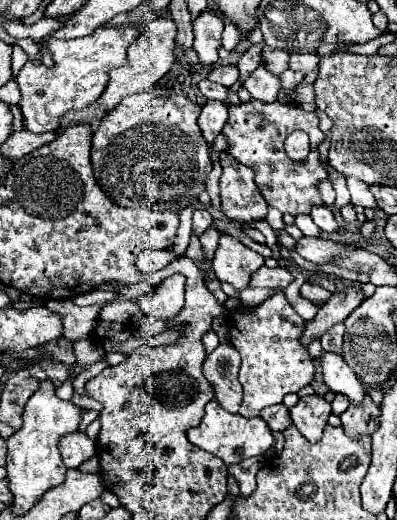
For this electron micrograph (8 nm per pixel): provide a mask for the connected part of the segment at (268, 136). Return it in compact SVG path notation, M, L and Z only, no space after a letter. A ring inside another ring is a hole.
M252 99L248 103L242 103L240 107L230 105L230 117L224 125L224 133L230 137L230 153L236 157L236 161L254 171L254 183L260 189L262 197L268 201L268 205L294 217L300 213L310 213L312 205L322 205L314 183L328 179L328 175L316 155L318 141L322 141L324 137L318 127L316 113L306 113L296 105L284 105L278 101L266 105ZM296 129L306 131L312 143L312 153L304 163L294 163L284 153L284 141Z

